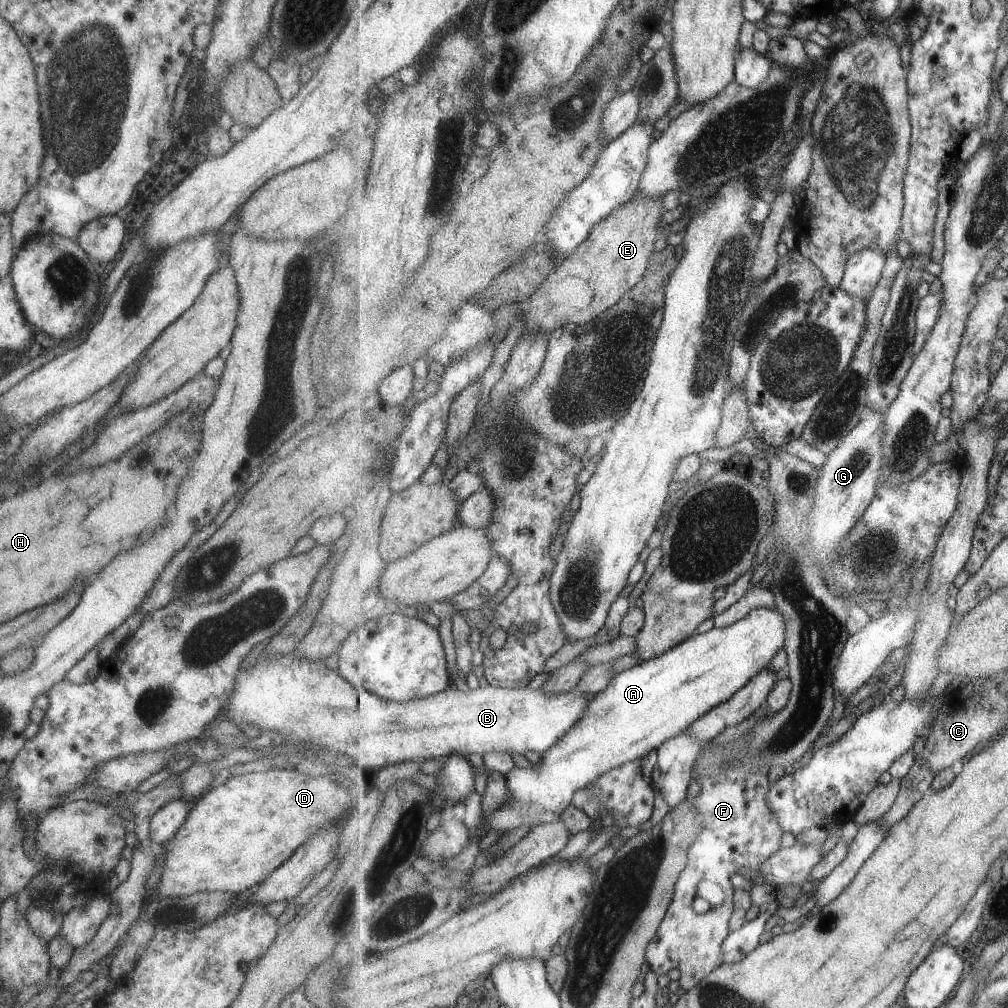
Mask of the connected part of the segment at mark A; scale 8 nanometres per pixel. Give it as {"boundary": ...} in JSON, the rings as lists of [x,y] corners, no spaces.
{"boundary":[[[761,606],[754,608],[731,626],[713,627],[707,633],[696,634],[667,653],[621,672],[611,686],[599,692],[602,696],[590,705],[588,714],[570,731],[570,734],[549,750],[547,755],[541,757],[539,765],[529,765],[525,762],[515,764],[505,776],[507,788],[513,799],[511,804],[489,818],[481,816],[481,826],[471,832],[472,837],[475,832],[479,834],[480,828],[483,828],[482,837],[489,829],[509,831],[523,824],[537,826],[561,821],[561,812],[571,805],[573,794],[577,790],[587,787],[590,783],[599,785],[607,771],[647,755],[651,750],[683,733],[694,721],[732,698],[771,664],[771,660],[777,656],[781,648],[785,650],[787,638],[786,616],[777,607]]]}

